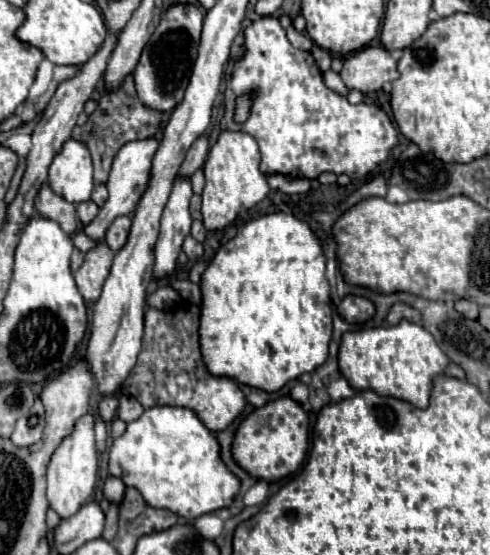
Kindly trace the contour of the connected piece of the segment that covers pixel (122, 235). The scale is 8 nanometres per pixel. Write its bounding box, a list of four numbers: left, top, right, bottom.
[106,215,132,251]

